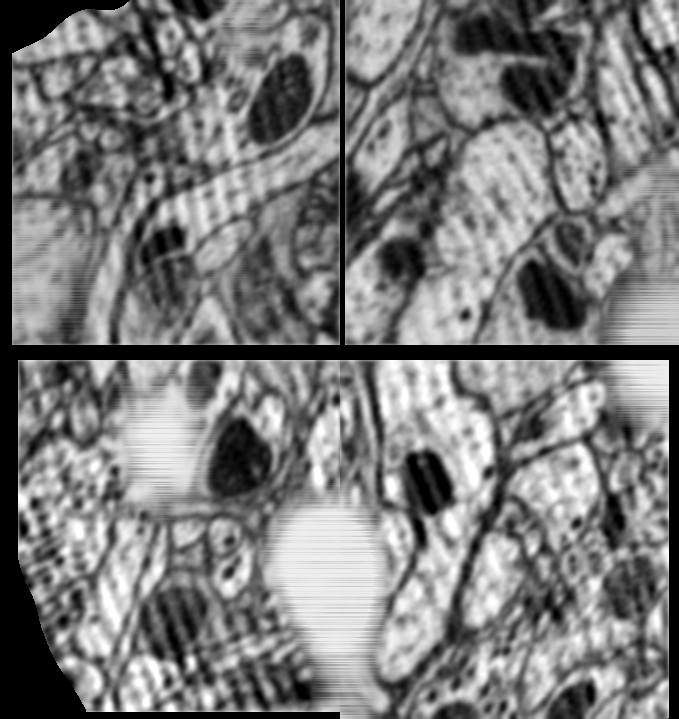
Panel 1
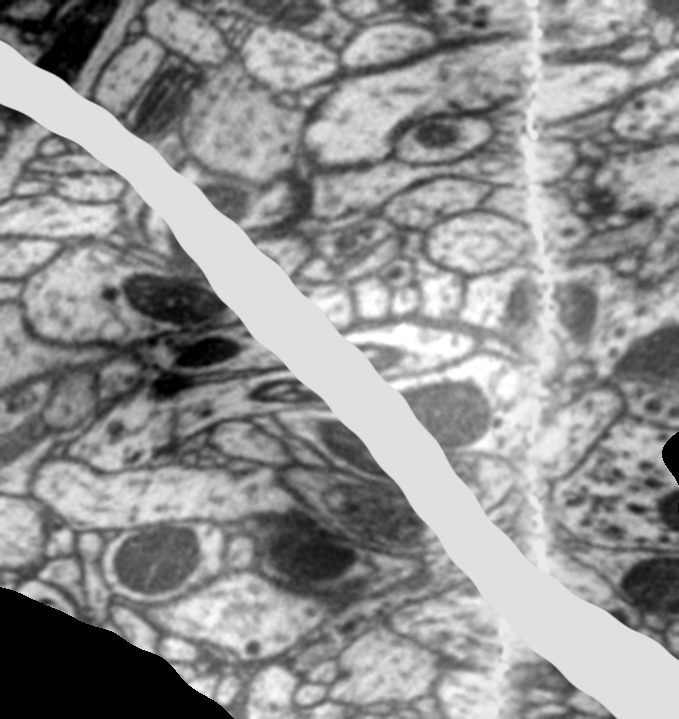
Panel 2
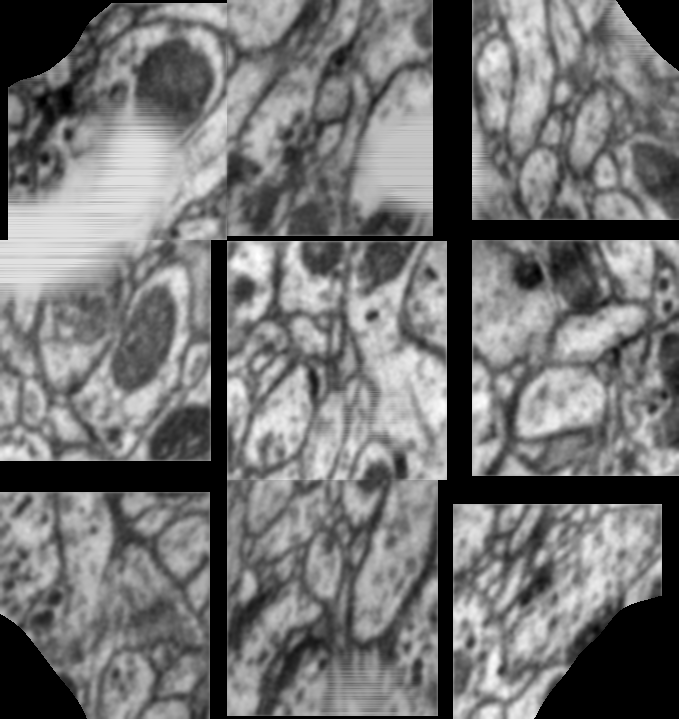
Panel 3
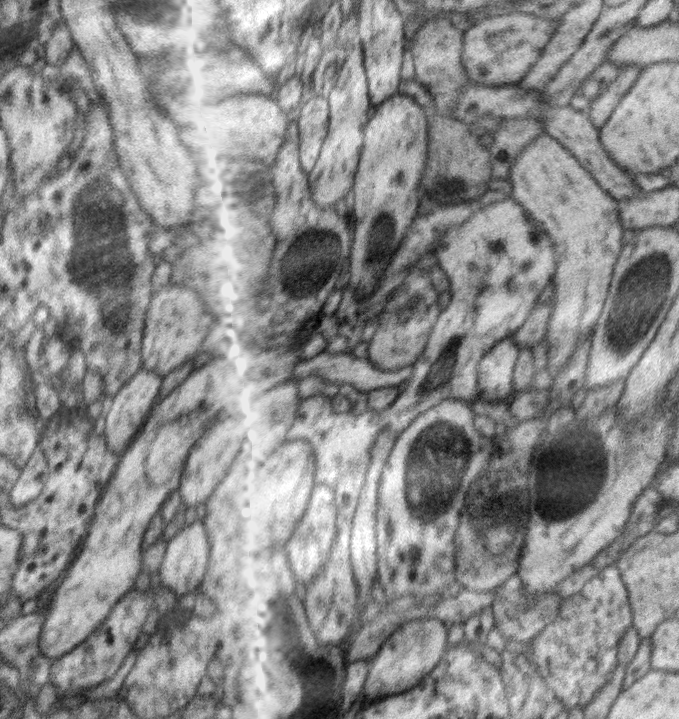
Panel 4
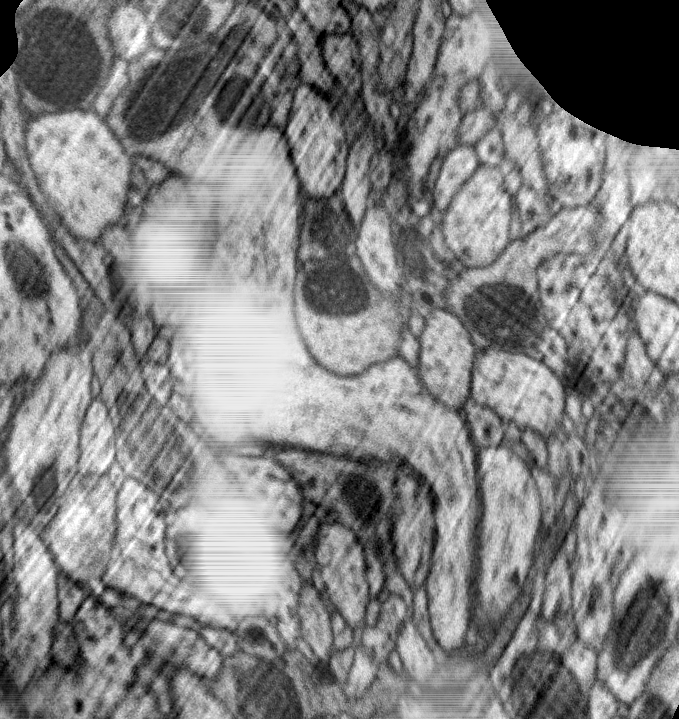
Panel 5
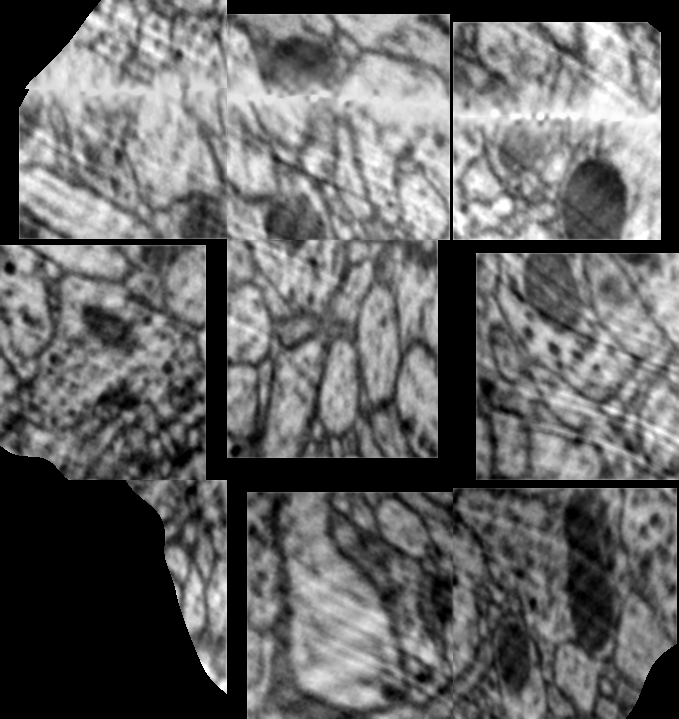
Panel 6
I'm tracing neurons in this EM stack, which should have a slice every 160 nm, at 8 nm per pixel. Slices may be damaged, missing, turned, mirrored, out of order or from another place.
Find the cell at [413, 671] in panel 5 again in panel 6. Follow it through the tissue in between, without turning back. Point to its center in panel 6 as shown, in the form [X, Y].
[400, 529]

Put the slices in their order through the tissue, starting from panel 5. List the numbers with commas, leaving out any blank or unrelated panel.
5, 1, 3, 2, 4, 6

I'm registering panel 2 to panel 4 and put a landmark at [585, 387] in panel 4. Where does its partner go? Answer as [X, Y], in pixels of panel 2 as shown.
[211, 529]

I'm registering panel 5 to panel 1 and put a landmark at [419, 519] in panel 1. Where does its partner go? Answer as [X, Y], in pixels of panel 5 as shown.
[419, 475]

